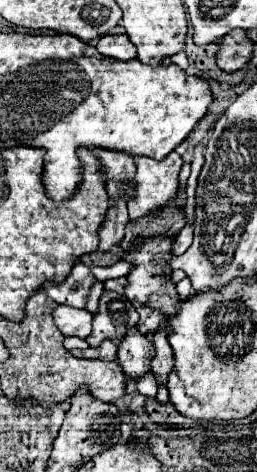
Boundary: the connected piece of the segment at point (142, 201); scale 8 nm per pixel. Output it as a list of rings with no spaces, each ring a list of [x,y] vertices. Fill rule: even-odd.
[[[171,152],[161,162],[145,156],[135,158],[135,162],[135,194],[127,194],[131,220],[151,216],[157,210],[173,204],[179,188],[177,176],[181,170],[181,156],[177,152]]]

